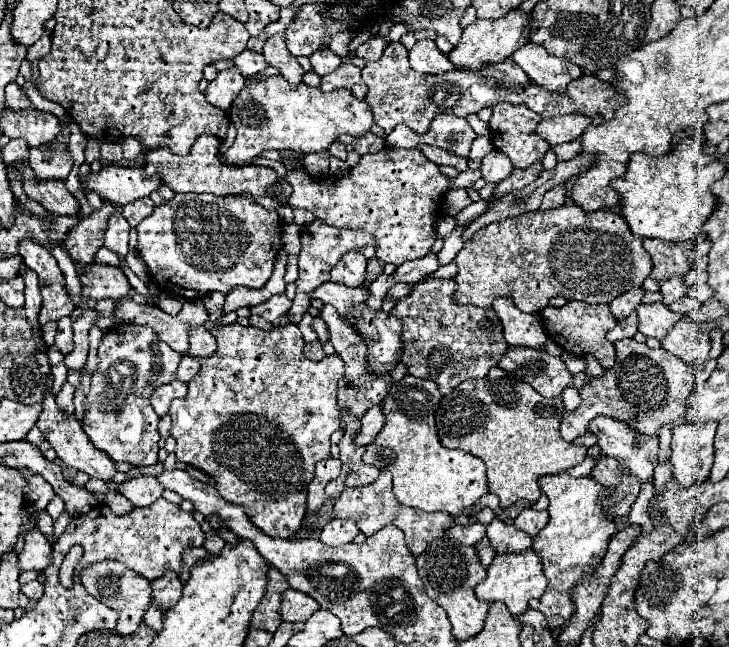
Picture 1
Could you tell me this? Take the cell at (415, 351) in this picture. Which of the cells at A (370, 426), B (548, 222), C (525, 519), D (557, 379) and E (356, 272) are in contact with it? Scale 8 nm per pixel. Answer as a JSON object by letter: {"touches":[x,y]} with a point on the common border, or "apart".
{"A":"apart","B":{"touches":[467,304]},"C":"apart","D":{"touches":[502,356]},"E":"apart"}

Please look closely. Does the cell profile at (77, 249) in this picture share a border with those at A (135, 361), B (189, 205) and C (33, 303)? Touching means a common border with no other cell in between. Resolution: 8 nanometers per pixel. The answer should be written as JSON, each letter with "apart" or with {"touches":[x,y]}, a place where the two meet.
{"A":"apart","B":"apart","C":"apart"}

